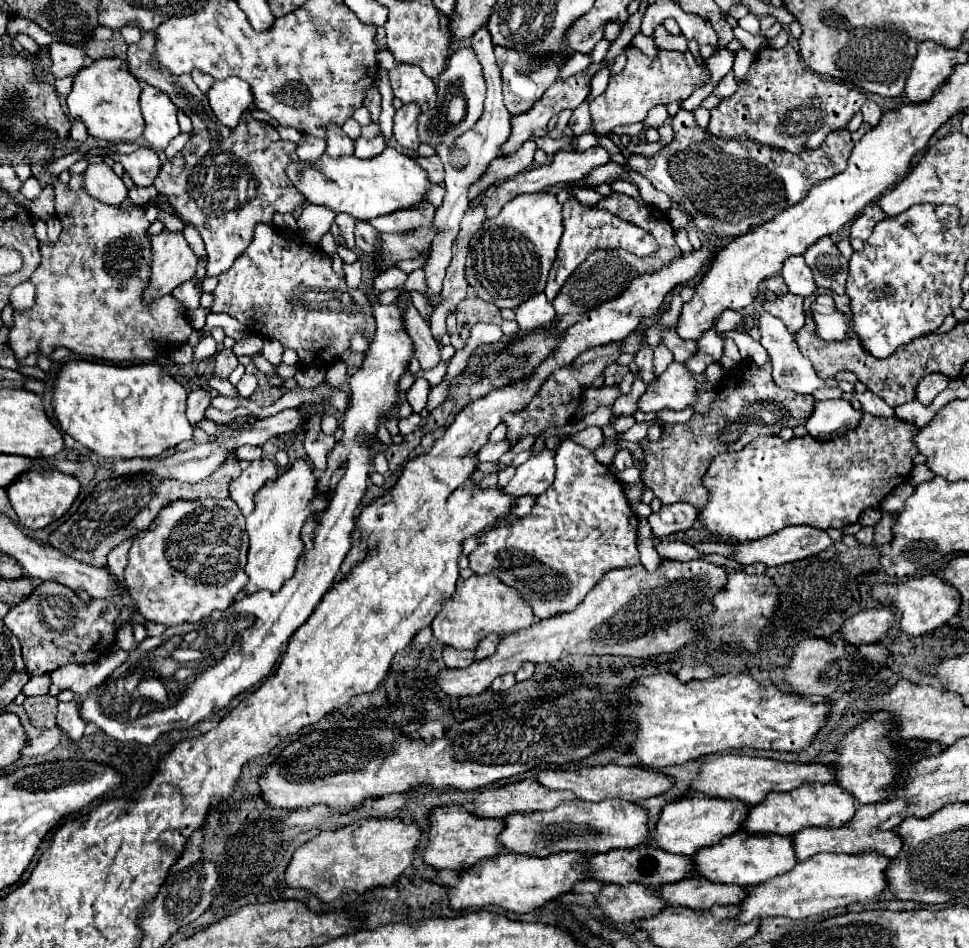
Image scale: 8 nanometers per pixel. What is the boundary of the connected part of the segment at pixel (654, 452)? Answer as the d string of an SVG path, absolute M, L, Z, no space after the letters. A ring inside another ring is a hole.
M767 360L763 366L755 362L741 362L733 370L729 370L723 380L721 380L721 392L711 404L711 412L701 416L695 414L687 424L665 424L665 430L657 442L651 442L647 438L639 440L639 446L643 448L645 454L645 472L641 472L643 484L653 490L655 498L661 500L661 504L675 504L675 502L685 502L695 508L705 506L705 488L701 486L701 474L709 468L709 462L721 454L721 452L735 452L745 448L751 440L757 436L777 436L783 428L795 428L799 424L805 424L809 416L813 414L815 398L813 396L803 396L803 394L793 394L791 390L781 390L773 380L771 380L771 362Z

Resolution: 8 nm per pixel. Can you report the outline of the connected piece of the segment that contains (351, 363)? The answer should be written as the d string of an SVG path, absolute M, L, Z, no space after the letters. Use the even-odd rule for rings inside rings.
M347 349L342 355L341 360L345 362L348 367L352 367L355 369L361 368L364 361L363 353L351 352L351 350Z

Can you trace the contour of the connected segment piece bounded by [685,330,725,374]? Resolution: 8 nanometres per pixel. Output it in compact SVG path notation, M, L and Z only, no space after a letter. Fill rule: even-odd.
M707 330L697 340L697 344L699 344L697 354L693 358L689 358L689 362L685 362L685 366L689 366L689 370L693 370L695 374L705 374L709 364L721 360L725 338L717 330Z

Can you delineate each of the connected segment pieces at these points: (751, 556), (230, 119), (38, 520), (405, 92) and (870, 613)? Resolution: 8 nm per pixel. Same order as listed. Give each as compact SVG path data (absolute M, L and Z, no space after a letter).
M789 526L757 542L745 542L735 546L733 560L741 564L763 562L767 566L781 566L787 562L811 558L833 546L833 540L825 530L811 526Z
M235 76L217 80L207 92L207 98L209 98L209 106L215 118L229 128L237 126L241 112L251 108L255 102L251 86Z
M33 470L25 472L25 476L21 474L21 480L13 482L7 488L11 506L17 512L19 522L31 530L41 530L49 526L55 518L59 520L73 506L79 492L81 492L81 484L73 476L61 472L33 472Z
M399 64L389 72L389 80L395 98L399 98L403 104L417 104L423 112L435 106L435 84L423 74L423 70L419 70L419 66Z
M873 608L873 610L863 610L859 614L853 614L851 618L847 618L841 624L841 638L853 646L861 646L861 644L871 644L871 642L879 642L887 630L893 626L895 616L891 610L887 608Z

